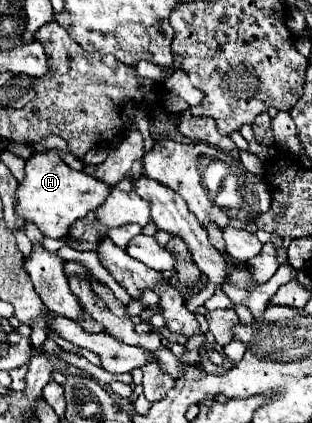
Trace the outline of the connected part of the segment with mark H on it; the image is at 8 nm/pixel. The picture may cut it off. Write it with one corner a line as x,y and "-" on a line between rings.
56,149
46,153
34,153
26,161
26,179
20,181
16,191
16,213
24,221
34,221
38,229
52,239
68,235
72,223
82,219
88,211
94,211
108,197
110,187
102,181
68,167

